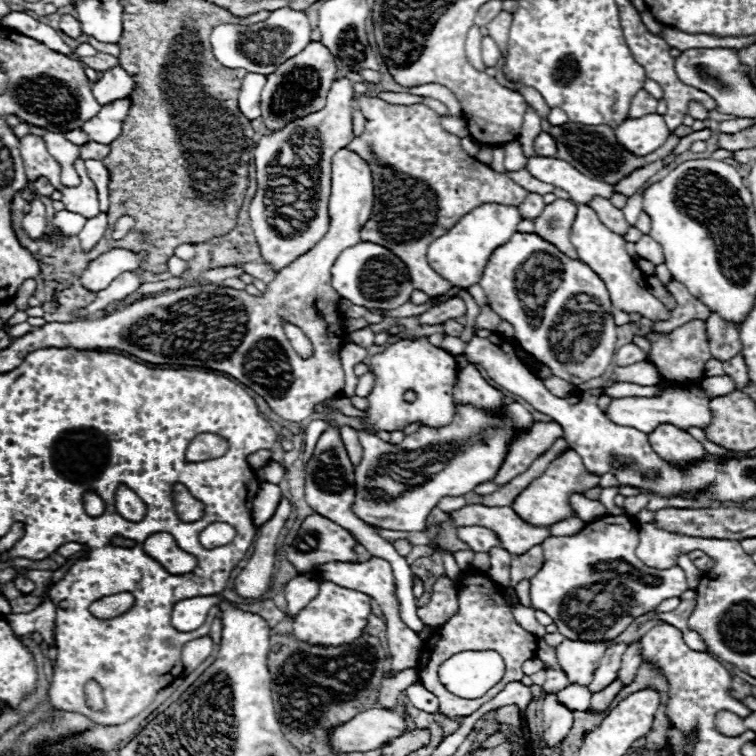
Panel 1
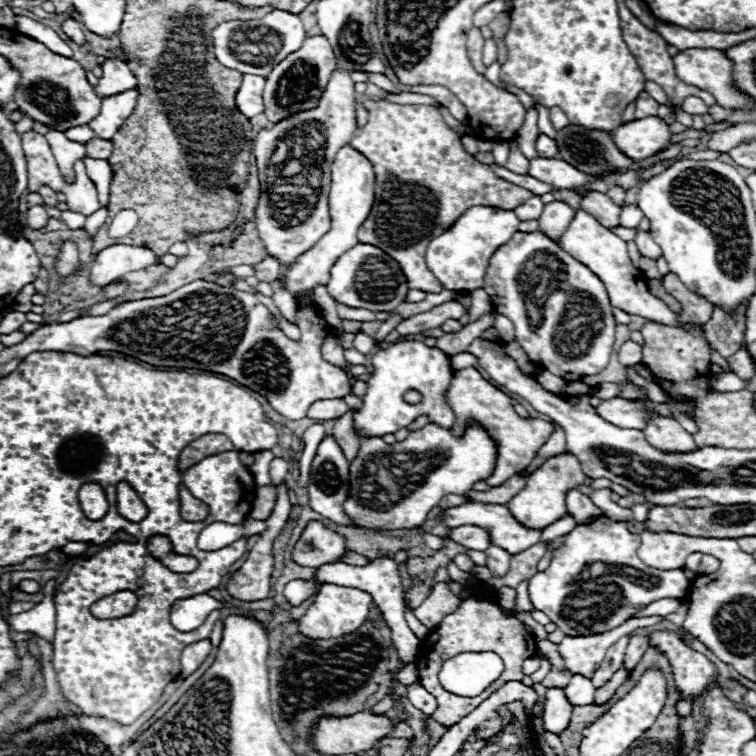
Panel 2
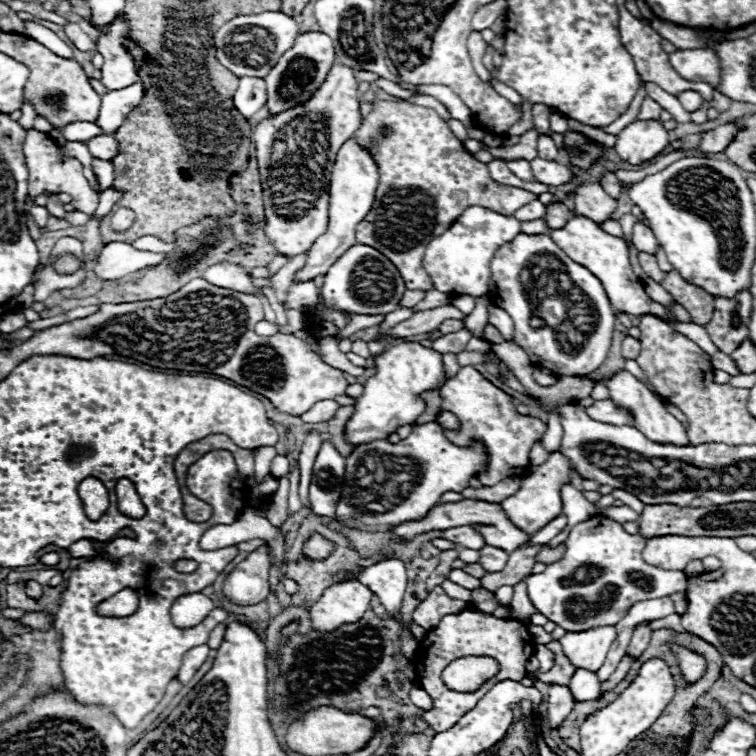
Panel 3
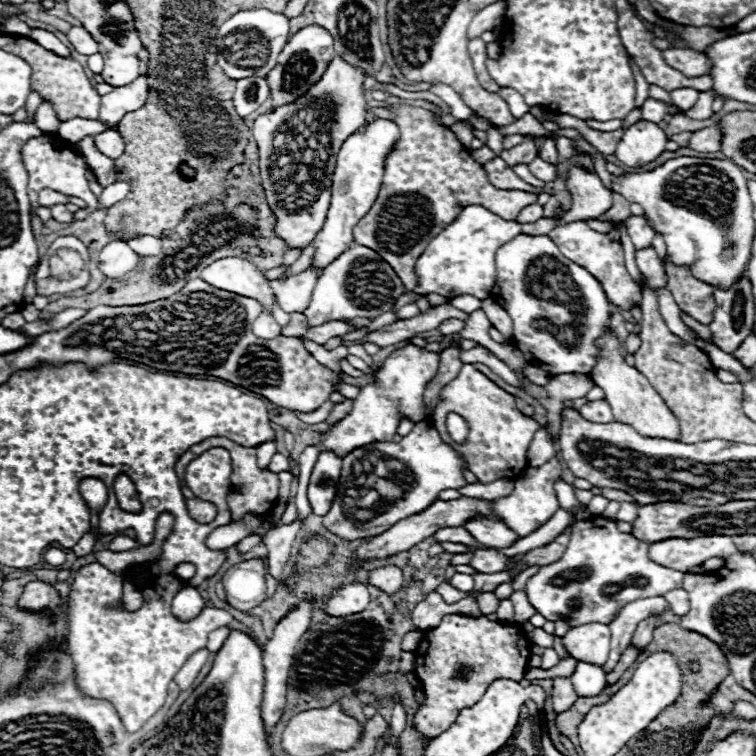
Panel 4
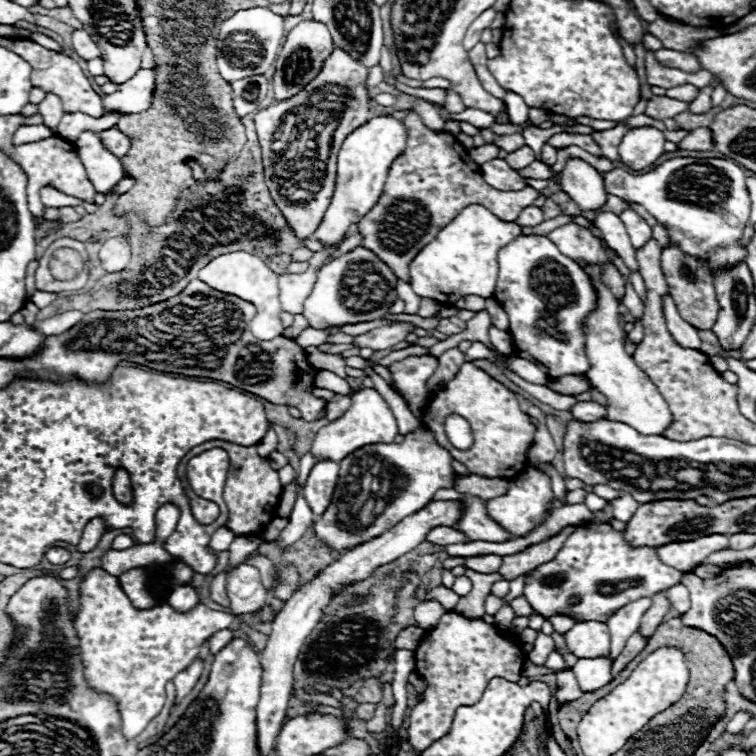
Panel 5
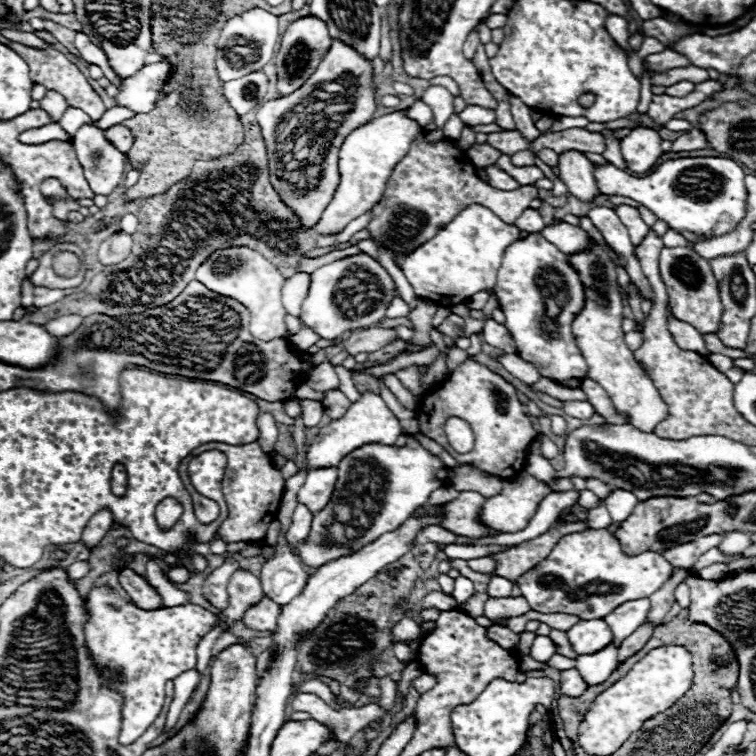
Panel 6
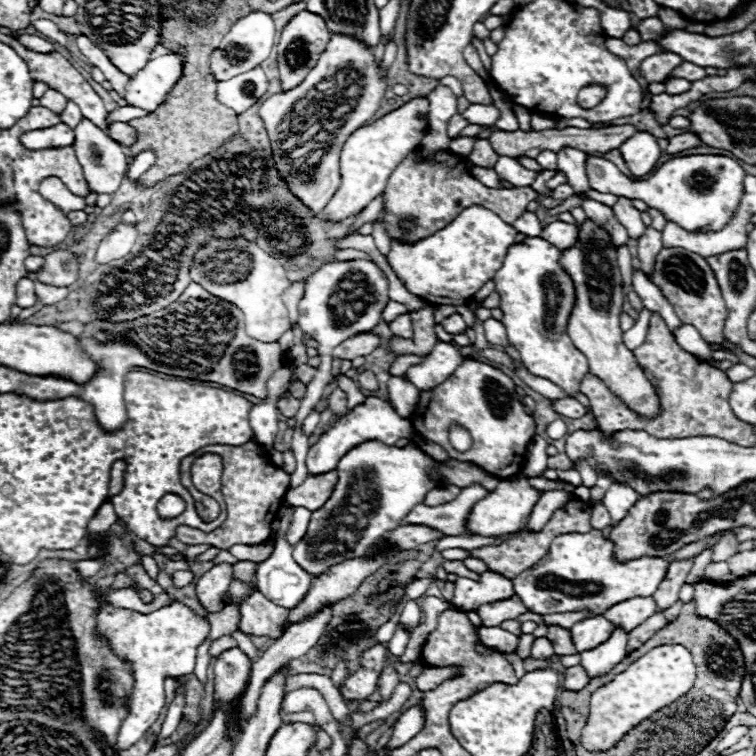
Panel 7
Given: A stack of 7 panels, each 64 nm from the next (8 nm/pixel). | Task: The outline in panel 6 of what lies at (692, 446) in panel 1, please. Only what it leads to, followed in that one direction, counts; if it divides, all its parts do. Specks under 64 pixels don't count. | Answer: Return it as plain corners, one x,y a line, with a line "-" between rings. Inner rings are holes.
594,238
590,240
592,240
590,252
578,252
574,256
568,256
578,276
582,276
582,286
586,288
586,308
574,318
574,336
578,336
578,348
582,348
582,354
590,364
588,378
596,380
610,394
616,410
628,414
632,426
636,426
642,432
652,432
654,426
666,418
666,404
662,402
648,374
642,370
634,354
624,344
624,332
622,332
624,292
616,278
616,264
610,260
602,244
598,244

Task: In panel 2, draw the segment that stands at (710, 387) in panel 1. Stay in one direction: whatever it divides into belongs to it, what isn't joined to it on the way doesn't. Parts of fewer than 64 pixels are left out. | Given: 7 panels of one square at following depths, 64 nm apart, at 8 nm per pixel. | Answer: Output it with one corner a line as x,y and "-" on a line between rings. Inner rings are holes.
724,372
720,380
712,378
712,380
710,380
710,384
712,384
712,388
714,388
714,390
722,390
722,392
734,392
734,390
742,390
742,388
746,388
746,386
748,386
748,382
746,382
746,380
738,378
738,376
736,376
736,374
732,374
732,372

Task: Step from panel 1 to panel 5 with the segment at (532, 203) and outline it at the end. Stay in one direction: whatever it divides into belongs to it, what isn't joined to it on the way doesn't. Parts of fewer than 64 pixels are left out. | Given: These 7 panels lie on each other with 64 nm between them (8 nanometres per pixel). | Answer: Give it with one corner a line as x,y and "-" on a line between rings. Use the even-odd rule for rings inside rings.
528,206
528,208
524,208
522,212
520,212
520,216
516,218
516,224
518,226
530,226
530,228
534,228
534,226
538,226
538,224
542,224
544,222
544,218
542,218
542,210
538,208
538,206

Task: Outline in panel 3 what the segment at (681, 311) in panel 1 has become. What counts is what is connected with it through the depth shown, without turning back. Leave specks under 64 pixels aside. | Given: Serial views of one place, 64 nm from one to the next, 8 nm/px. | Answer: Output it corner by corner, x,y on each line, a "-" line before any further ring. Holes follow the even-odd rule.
670,270
662,282
662,286
672,294
672,298
684,306
692,320
700,326
708,324
712,320
712,312
714,312
714,298
704,290
698,288
696,284
690,284
686,280
682,280
682,276
674,270

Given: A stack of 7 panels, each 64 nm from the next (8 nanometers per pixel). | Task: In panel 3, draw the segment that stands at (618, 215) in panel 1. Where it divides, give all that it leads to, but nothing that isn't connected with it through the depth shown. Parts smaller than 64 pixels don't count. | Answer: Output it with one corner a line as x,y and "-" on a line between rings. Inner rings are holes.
586,182
576,188
574,198
574,216
586,216
594,222
604,222
616,210
616,200
604,192
598,182

